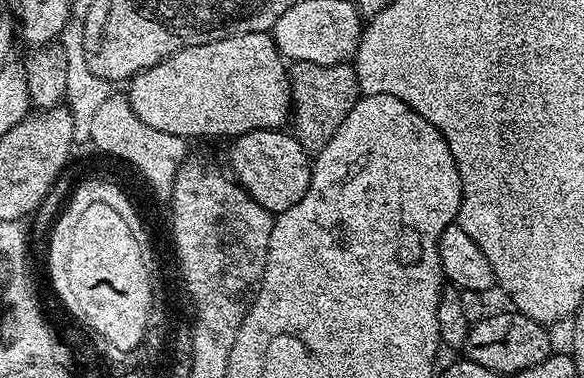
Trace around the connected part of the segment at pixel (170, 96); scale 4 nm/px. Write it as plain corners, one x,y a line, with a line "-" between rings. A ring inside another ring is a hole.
256,31
255,33
243,33
242,35
232,35
219,41
211,41
207,45
195,45
191,49
183,49
175,53
169,59
163,60
159,65
149,67
146,71
140,71
132,79
128,80
127,98
131,109
135,109
135,117
143,121
143,125
151,125
151,129
159,129
159,133
175,133
181,135
186,141
193,141
200,135
229,135
236,137
245,135
249,131
258,131
259,129
281,129
286,126
287,120
291,115
291,104
293,102
293,92
289,90
289,67
286,60
281,58
276,41
268,31

